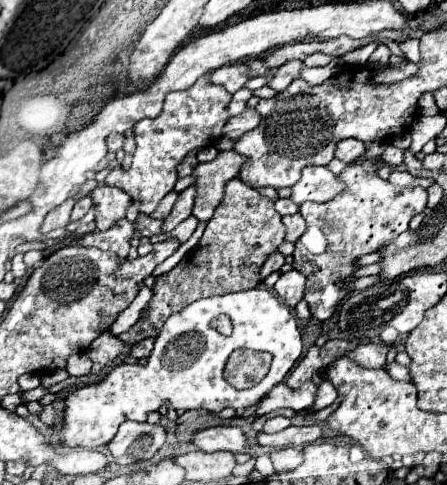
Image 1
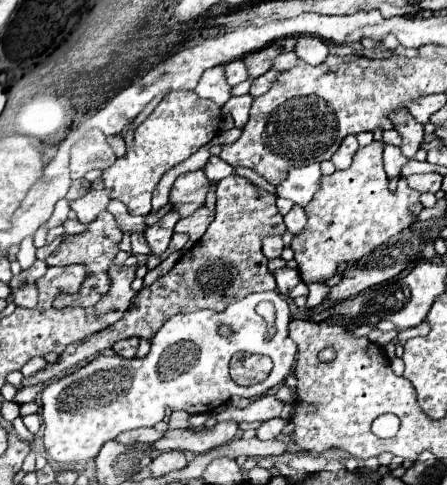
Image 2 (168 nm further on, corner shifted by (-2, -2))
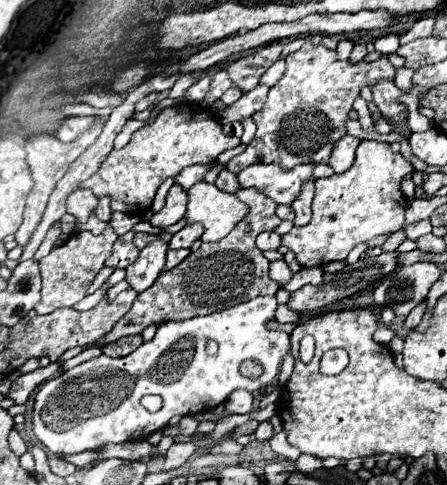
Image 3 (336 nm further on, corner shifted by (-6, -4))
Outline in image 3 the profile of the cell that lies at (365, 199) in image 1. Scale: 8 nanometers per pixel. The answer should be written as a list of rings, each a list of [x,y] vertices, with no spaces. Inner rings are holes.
[[[362,141],[356,149],[356,161],[346,173],[332,175],[326,179],[316,179],[316,195],[312,201],[312,221],[306,227],[294,227],[290,233],[286,233],[282,237],[282,245],[286,245],[296,253],[296,261],[302,267],[322,267],[330,261],[346,259],[348,253],[360,243],[366,243],[382,233],[394,233],[404,223],[404,207],[406,207],[406,199],[400,191],[400,179],[404,175],[410,175],[412,171],[414,167],[402,155],[392,153],[390,143]]]

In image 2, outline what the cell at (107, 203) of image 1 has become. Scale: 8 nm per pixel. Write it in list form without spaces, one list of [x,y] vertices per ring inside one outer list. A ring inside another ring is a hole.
[[[90,189],[86,195],[70,201],[70,209],[76,211],[80,223],[92,223],[98,213],[102,213],[108,205],[110,197],[106,189]]]

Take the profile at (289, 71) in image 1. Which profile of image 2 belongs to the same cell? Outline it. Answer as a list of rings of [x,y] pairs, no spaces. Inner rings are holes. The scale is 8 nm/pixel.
[[[270,69],[268,73],[264,73],[262,77],[258,77],[258,79],[254,79],[252,81],[252,87],[250,87],[250,95],[252,97],[260,97],[260,95],[264,95],[270,87],[272,87],[272,81],[276,81],[276,69]]]

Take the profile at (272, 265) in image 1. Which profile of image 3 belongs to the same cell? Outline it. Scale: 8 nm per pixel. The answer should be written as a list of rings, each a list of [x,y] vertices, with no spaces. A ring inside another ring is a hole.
[[[260,233],[256,239],[256,245],[260,251],[276,251],[282,245],[282,237],[278,233]]]

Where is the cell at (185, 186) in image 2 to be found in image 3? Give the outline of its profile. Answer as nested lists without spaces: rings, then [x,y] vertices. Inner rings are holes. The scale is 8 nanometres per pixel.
[[[178,183],[170,187],[168,191],[168,197],[166,197],[166,205],[150,219],[150,223],[154,227],[170,227],[174,223],[178,223],[184,213],[186,213],[186,205],[188,205],[188,191],[182,189]]]

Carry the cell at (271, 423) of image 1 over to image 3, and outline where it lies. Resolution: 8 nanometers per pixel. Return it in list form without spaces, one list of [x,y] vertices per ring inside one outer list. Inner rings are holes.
[[[262,421],[262,423],[258,425],[258,429],[254,431],[254,437],[256,437],[258,441],[270,441],[270,439],[272,439],[272,433],[274,433],[272,423],[270,423],[270,421]]]

